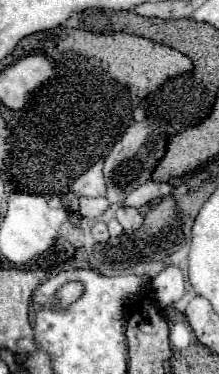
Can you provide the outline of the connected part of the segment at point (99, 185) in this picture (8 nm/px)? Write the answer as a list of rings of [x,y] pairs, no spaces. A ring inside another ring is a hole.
[[[99,158],[93,166],[89,166],[89,170],[85,174],[81,174],[73,184],[71,184],[71,192],[75,196],[87,196],[87,198],[97,198],[97,196],[105,196],[107,194],[107,186],[105,186],[105,178],[103,178],[103,162],[105,158]]]

